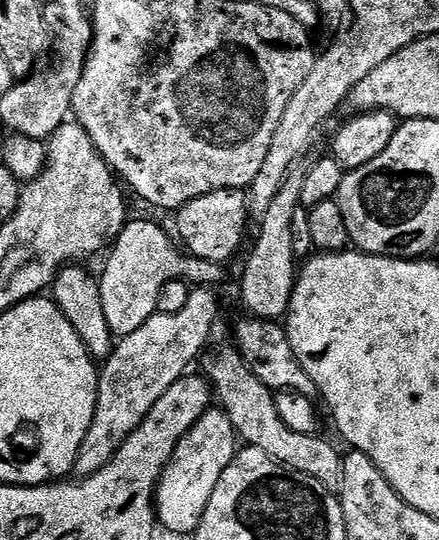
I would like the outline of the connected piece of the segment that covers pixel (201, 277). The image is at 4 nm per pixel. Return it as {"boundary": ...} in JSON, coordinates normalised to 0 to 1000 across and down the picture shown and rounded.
{"boundary":[[[301,406],[282,419],[246,469],[251,474],[239,500],[226,515],[239,593],[260,624],[273,626],[308,615],[358,578],[358,554],[376,526],[415,520],[444,533],[483,528],[481,515],[492,511],[497,494],[444,472],[421,467],[412,470],[396,454],[401,456],[396,443],[390,444],[349,411]]]}

